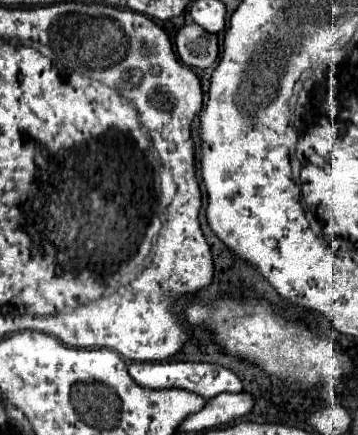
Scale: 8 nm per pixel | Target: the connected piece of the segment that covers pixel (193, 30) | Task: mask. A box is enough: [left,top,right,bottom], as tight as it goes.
[176,23,218,67]

